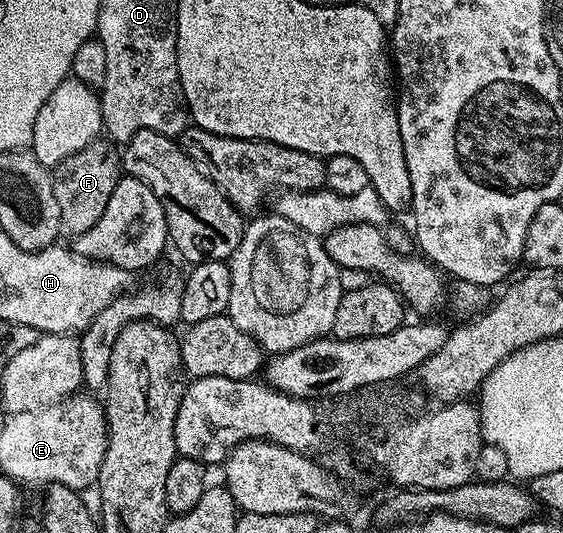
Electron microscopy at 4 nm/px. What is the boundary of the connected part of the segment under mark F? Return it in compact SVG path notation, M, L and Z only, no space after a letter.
M106 138L94 140L84 146L84 150L76 150L72 158L64 158L64 162L52 169L52 175L56 206L60 206L60 233L63 237L77 238L100 222L104 209L108 207L108 198L112 198L112 190L116 190L123 178L119 145Z

